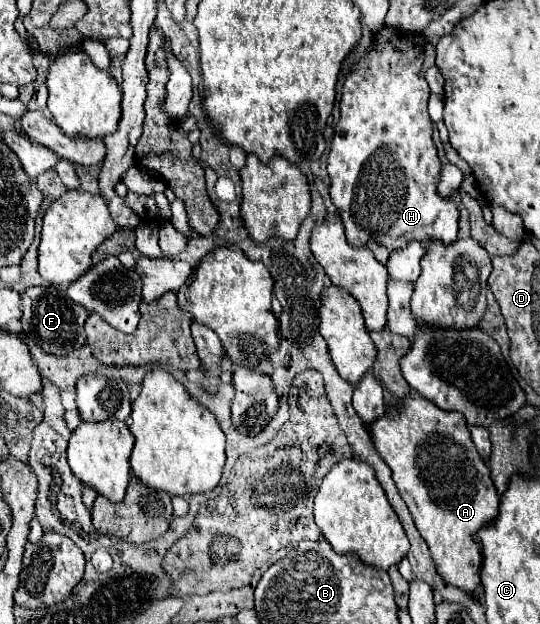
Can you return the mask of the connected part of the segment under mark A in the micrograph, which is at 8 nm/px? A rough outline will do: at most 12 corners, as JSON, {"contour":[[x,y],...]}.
{"contour":[[465,417],[371,425],[437,573],[473,595],[499,495]]}

